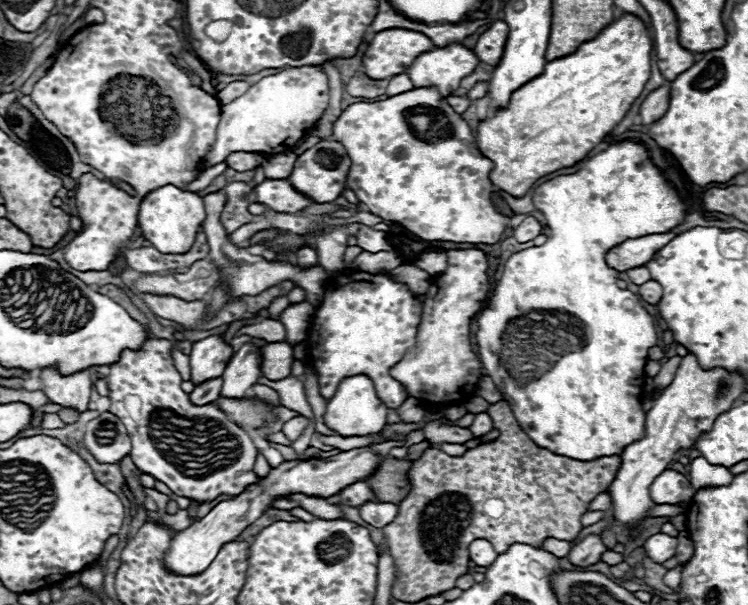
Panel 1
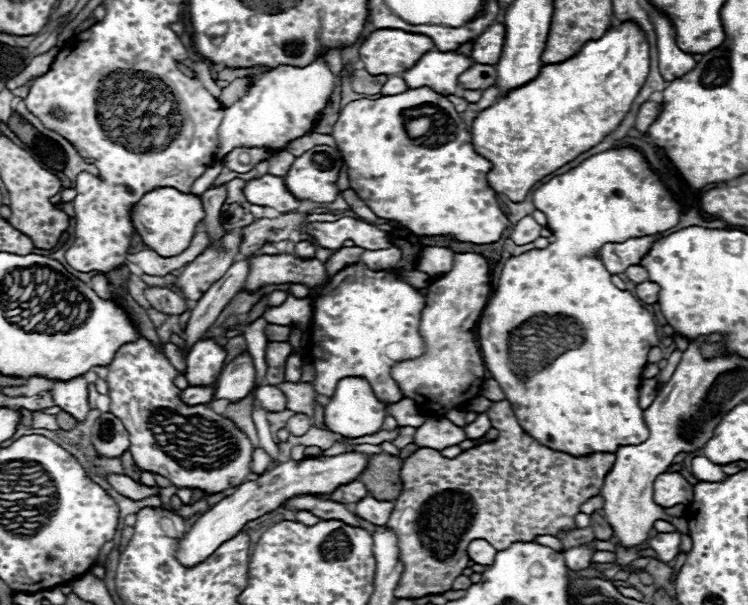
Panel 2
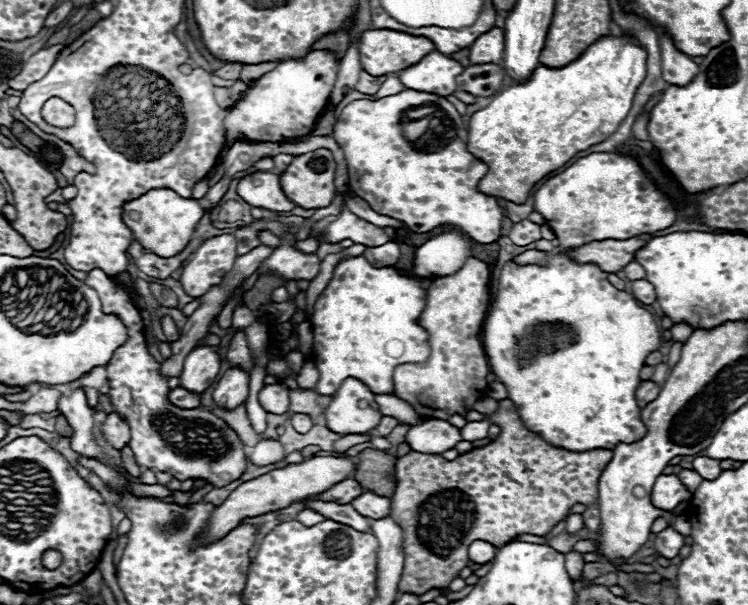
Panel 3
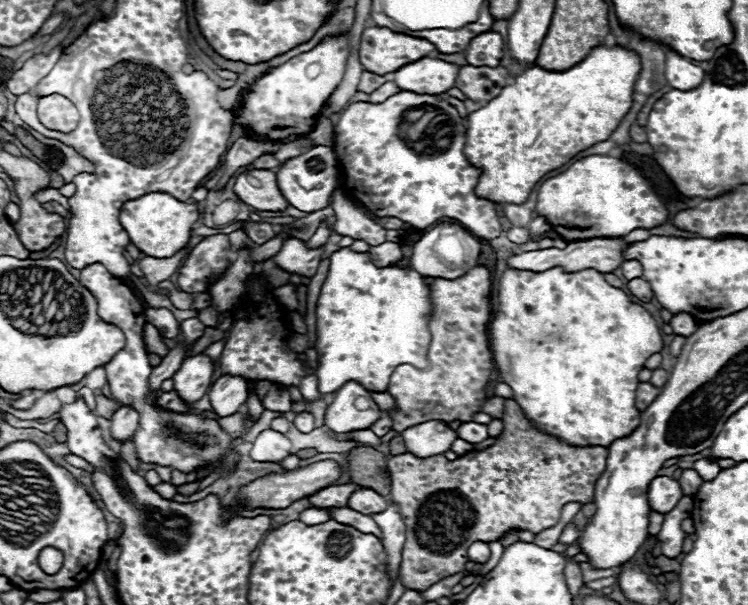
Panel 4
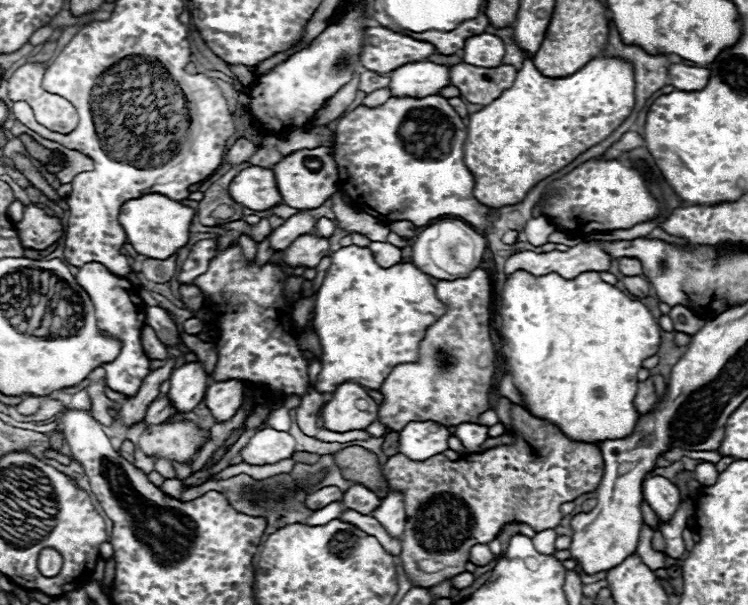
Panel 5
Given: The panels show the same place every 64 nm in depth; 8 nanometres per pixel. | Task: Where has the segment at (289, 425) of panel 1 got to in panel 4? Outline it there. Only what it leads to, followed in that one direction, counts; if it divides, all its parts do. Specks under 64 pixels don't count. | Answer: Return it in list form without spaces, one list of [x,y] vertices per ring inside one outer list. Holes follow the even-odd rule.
[[[298,412],[296,418],[294,418],[294,426],[300,432],[304,432],[304,434],[312,432],[314,430],[314,416],[312,416],[312,412]]]

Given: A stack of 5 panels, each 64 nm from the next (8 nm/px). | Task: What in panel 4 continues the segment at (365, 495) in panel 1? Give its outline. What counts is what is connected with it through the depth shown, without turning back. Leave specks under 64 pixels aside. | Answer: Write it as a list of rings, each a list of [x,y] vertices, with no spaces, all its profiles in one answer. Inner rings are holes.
[[[344,484],[344,486],[328,486],[322,488],[320,492],[314,492],[312,496],[308,496],[312,506],[320,506],[320,508],[328,508],[328,506],[346,506],[352,490],[356,486],[354,484]]]

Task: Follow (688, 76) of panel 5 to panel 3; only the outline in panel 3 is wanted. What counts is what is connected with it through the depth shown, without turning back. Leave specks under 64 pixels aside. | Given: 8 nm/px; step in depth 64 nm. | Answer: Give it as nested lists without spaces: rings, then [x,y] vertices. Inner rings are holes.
[[[664,34],[660,36],[660,50],[662,50],[662,78],[668,84],[686,86],[700,72],[698,64],[694,64],[690,56],[686,56],[678,48],[674,48],[672,40]]]

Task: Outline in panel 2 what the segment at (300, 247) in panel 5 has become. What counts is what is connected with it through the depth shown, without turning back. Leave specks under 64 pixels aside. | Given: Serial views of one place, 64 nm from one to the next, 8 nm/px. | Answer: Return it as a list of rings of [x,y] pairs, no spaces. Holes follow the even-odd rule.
[[[274,254],[258,256],[252,260],[250,276],[246,278],[244,288],[254,292],[266,284],[306,284],[314,288],[326,280],[324,264],[318,258],[298,258],[294,254]]]

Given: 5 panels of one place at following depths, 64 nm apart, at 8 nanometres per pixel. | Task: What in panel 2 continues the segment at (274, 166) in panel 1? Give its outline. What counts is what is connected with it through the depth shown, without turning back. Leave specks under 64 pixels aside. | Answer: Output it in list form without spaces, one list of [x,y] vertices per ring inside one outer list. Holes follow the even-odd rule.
[[[276,152],[268,160],[270,160],[270,170],[268,170],[270,174],[286,176],[286,172],[290,170],[290,166],[294,162],[294,156],[290,152]]]

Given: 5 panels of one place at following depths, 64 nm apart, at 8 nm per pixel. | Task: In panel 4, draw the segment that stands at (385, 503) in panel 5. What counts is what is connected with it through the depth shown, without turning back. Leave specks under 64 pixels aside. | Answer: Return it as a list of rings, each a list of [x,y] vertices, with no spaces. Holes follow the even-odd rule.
[[[388,502],[388,508],[384,512],[372,514],[376,524],[384,532],[384,550],[388,554],[388,568],[390,568],[390,578],[394,580],[398,576],[398,566],[402,558],[402,546],[404,546],[404,520],[400,514],[400,508],[396,502]]]

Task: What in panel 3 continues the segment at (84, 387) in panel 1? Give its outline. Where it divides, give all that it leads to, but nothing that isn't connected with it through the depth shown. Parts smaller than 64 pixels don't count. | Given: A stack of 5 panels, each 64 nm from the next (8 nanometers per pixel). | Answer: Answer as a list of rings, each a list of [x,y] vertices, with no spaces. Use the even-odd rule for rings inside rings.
[[[82,388],[74,390],[70,398],[60,398],[58,402],[60,414],[66,418],[66,422],[72,428],[72,438],[70,438],[70,448],[86,458],[98,458],[104,460],[102,448],[94,440],[94,410],[86,402],[86,394]]]

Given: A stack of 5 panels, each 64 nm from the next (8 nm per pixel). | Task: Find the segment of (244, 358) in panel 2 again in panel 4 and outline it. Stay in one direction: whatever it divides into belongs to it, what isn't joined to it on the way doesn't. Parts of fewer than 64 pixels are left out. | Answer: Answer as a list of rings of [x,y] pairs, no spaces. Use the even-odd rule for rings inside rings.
[[[222,376],[218,378],[208,392],[212,410],[224,418],[230,414],[236,414],[242,410],[246,398],[248,398],[248,382],[240,376]]]

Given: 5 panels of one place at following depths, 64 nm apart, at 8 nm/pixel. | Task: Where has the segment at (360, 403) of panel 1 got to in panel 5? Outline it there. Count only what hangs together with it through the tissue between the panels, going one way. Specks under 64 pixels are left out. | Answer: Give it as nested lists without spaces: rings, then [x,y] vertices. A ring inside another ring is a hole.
[[[344,382],[334,390],[334,396],[330,402],[322,408],[322,420],[324,426],[332,432],[350,432],[350,430],[364,430],[378,418],[378,406],[368,396],[366,388],[362,388],[356,382]],[[364,398],[370,408],[358,410],[356,400]]]

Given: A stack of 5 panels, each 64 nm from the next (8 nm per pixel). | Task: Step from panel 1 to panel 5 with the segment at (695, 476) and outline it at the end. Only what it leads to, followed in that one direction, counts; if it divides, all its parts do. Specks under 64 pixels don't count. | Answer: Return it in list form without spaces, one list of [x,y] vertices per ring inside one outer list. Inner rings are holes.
[[[710,462],[698,464],[696,470],[694,470],[694,474],[696,474],[696,480],[698,480],[702,486],[712,486],[712,482],[716,482],[716,478],[718,478],[718,470],[716,470],[716,466],[710,464]]]

